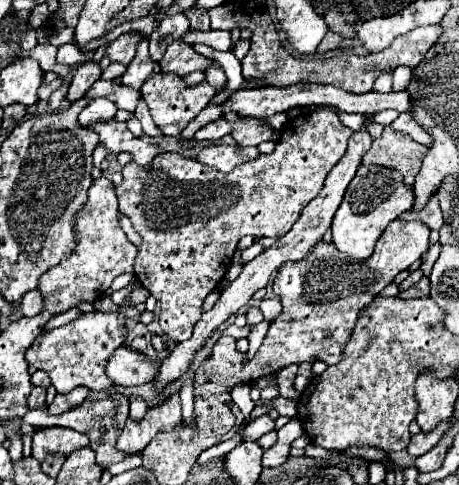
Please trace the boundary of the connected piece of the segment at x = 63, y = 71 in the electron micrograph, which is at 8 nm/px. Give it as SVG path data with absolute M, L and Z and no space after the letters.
M38 43L32 50L21 50L17 53L17 57L33 57L36 59L44 72L53 71L59 77L67 77L71 67L69 65L61 65L56 61L57 48L50 43Z

